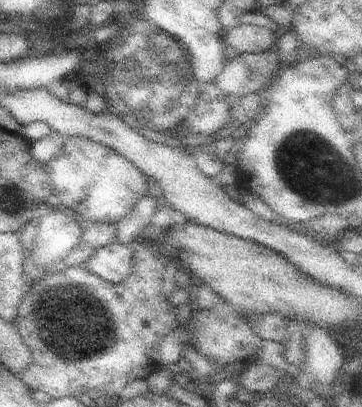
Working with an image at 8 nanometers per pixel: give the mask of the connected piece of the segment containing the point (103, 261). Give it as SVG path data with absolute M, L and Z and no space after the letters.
M117 241L101 247L86 261L87 269L111 283L121 283L133 273L133 249Z

